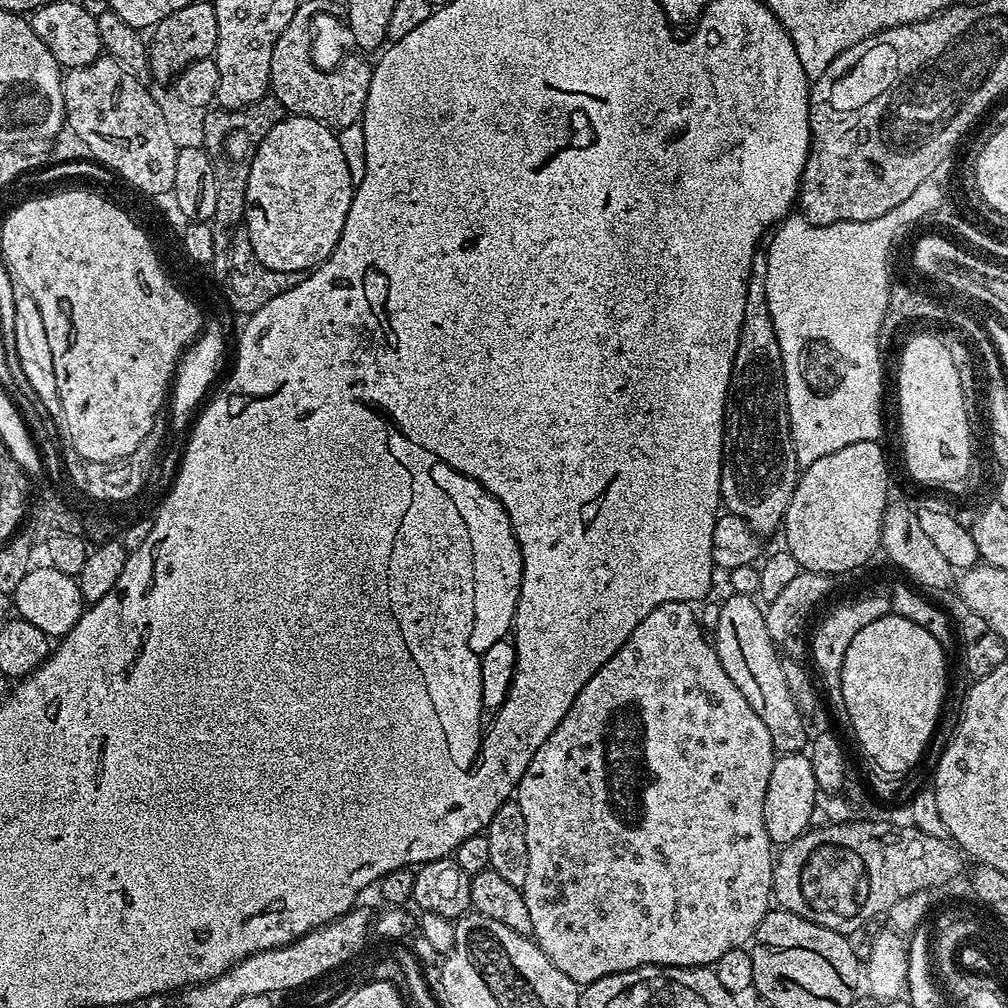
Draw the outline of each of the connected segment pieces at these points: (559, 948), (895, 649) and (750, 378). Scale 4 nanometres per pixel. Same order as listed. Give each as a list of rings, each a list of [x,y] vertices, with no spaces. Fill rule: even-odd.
[[[677,602],[650,610],[614,658],[582,686],[578,698],[574,698],[574,706],[566,710],[566,718],[562,718],[554,734],[538,746],[538,754],[534,754],[530,766],[526,766],[526,774],[522,774],[514,793],[514,801],[522,810],[529,855],[529,873],[522,891],[526,910],[530,910],[530,936],[542,954],[546,954],[566,978],[583,986],[610,974],[651,964],[661,964],[664,968],[712,966],[726,950],[744,948],[755,937],[757,926],[774,900],[774,845],[770,834],[766,834],[764,799],[766,782],[770,782],[770,770],[774,770],[777,755],[770,730],[766,730],[762,718],[754,714],[754,706],[746,702],[742,690],[730,682],[730,674],[722,670],[713,641],[701,628],[693,605]]]
[[[895,614],[878,618],[878,622],[870,622],[870,626],[854,634],[842,666],[844,711],[850,714],[851,735],[856,736],[861,750],[873,760],[875,767],[903,774],[919,762],[944,704],[944,656],[946,650],[930,636],[928,629]]]
[[[756,251],[748,275],[746,314],[742,318],[738,350],[732,367],[732,381],[728,387],[728,406],[724,417],[724,461],[720,475],[720,498],[723,507],[731,515],[746,521],[757,534],[772,532],[775,528],[777,531],[781,527],[798,479],[796,444],[792,441],[792,427],[786,402],[782,350],[778,350],[778,338],[774,334],[770,306],[766,302],[767,265],[767,251]]]

